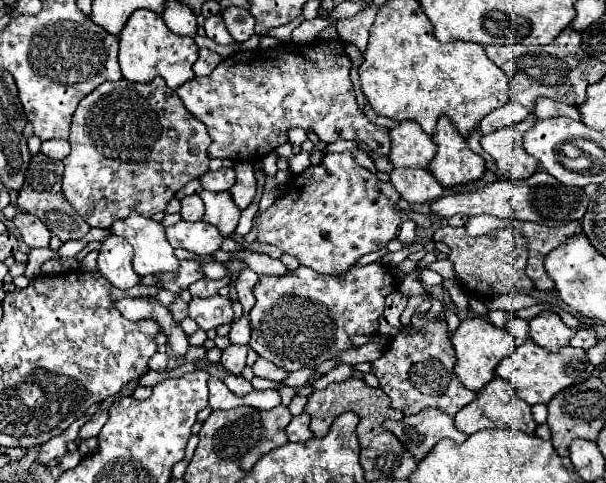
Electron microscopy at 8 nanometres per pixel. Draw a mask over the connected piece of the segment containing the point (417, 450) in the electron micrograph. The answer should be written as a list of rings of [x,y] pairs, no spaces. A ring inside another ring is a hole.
[[[427,408],[415,416],[405,416],[399,422],[385,420],[383,426],[399,438],[399,442],[413,454],[415,462],[421,462],[421,458],[425,458],[425,454],[429,454],[441,438],[453,438],[457,444],[462,444],[467,438],[453,426],[453,416],[437,408]]]

